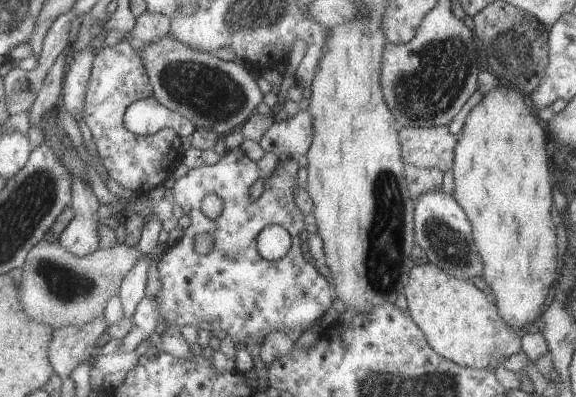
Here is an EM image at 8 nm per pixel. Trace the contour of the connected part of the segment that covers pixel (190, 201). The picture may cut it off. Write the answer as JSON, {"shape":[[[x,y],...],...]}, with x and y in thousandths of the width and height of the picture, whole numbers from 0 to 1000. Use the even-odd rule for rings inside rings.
{"shape":[[[342,322],[332,338],[332,365],[347,378],[382,378],[384,393],[373,416],[349,416],[345,423],[330,426],[318,446],[307,448],[295,474],[300,489],[302,514],[307,514],[321,547],[328,549],[328,567],[316,577],[314,597],[306,615],[292,620],[271,662],[278,693],[280,730],[274,748],[252,748],[241,766],[236,791],[229,798],[234,824],[208,859],[210,887],[229,887],[241,874],[245,859],[267,834],[271,811],[300,811],[309,821],[335,819],[342,829],[368,831],[387,829],[398,841],[411,874],[422,874],[413,856],[425,861],[446,861],[448,844],[493,829],[521,829],[530,834],[543,814],[552,814],[564,781],[575,771],[575,725],[571,713],[554,690],[549,670],[540,670],[526,652],[523,632],[523,602],[519,587],[526,582],[528,542],[510,514],[510,474],[516,461],[516,408],[509,395],[498,395],[493,406],[483,406],[474,431],[460,451],[457,479],[444,506],[434,506],[427,479],[450,446],[450,423],[439,403],[432,403],[417,373],[399,378],[382,375],[378,340],[365,325]],[[358,486],[372,486],[385,501],[385,529],[373,552],[356,547],[349,531],[347,511]],[[481,564],[502,584],[505,612],[502,632],[479,655],[457,652],[444,625],[444,592],[465,567]],[[359,587],[370,602],[370,617],[358,640],[342,640],[335,630],[335,602],[342,592]]]}

